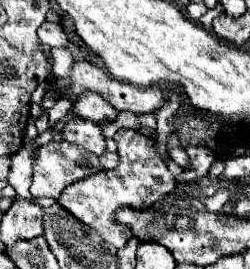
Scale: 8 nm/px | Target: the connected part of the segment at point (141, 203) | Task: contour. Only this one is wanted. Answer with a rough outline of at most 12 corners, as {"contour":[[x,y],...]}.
{"contour":[[119,129],[119,165],[77,181],[57,201],[103,241],[125,247],[121,205],[175,189],[155,141]]}

